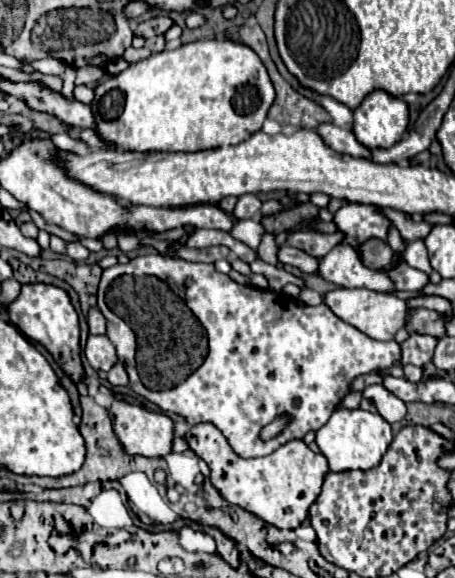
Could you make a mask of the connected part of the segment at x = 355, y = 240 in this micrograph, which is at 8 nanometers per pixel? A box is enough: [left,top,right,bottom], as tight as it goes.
[333,202,393,252]

